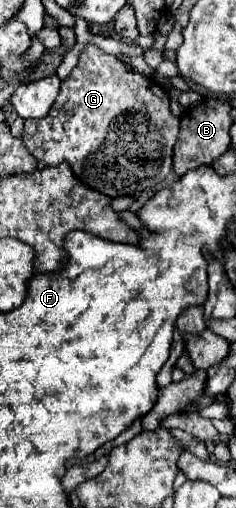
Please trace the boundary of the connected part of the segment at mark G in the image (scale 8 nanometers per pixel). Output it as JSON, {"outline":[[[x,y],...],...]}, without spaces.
{"outline":[[[89,45],[79,53],[79,63],[71,77],[61,83],[55,107],[45,119],[27,119],[23,141],[31,155],[43,165],[59,165],[67,161],[77,177],[87,187],[107,195],[121,197],[133,195],[161,183],[171,171],[173,145],[179,133],[179,119],[169,111],[167,91],[151,77],[135,73],[117,57],[107,55],[97,45]]]}

